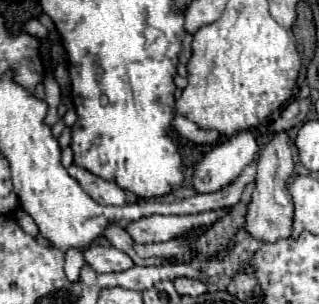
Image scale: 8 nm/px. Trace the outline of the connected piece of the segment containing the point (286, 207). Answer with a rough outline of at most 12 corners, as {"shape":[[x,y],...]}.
{"shape":[[288,130],[260,144],[244,228],[252,238],[292,236],[294,172]]}

